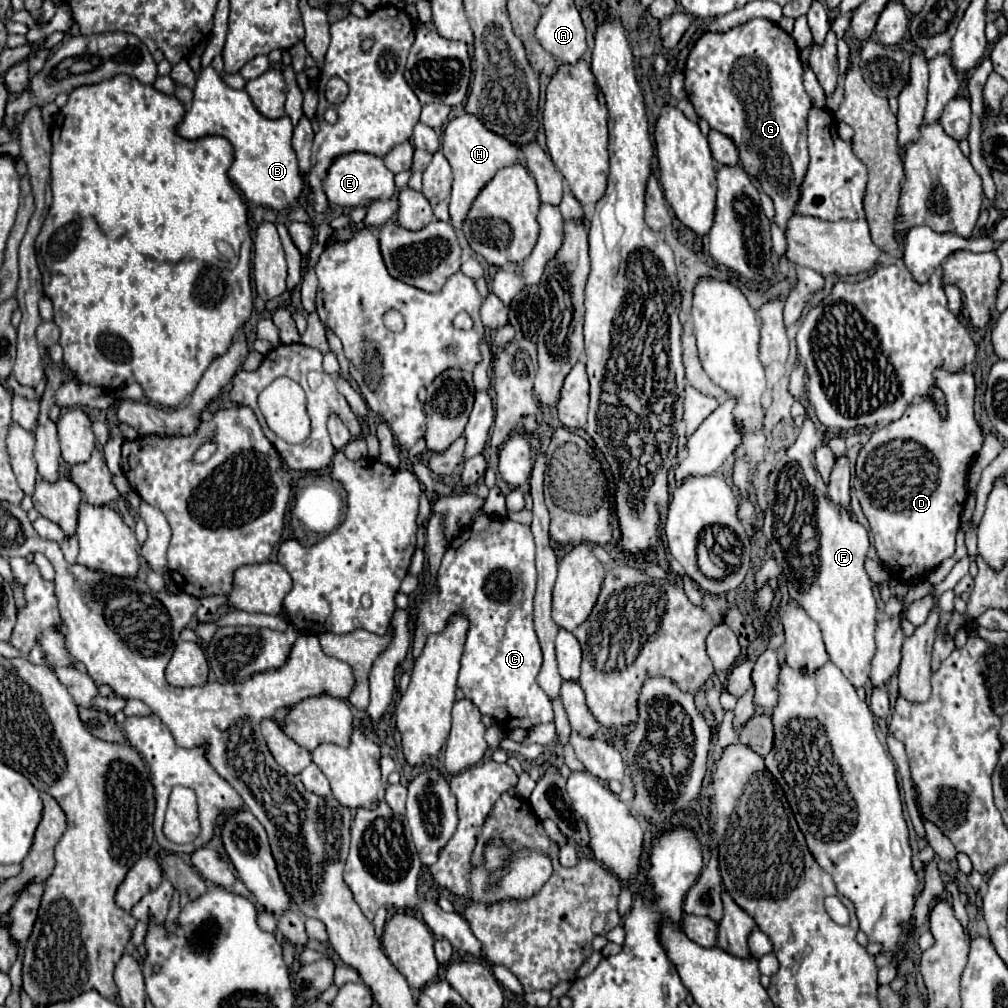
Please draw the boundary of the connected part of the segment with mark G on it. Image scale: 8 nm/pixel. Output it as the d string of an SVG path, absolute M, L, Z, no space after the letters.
M754 18L726 32L706 32L694 44L684 76L698 116L736 142L740 164L762 182L762 190L774 202L776 222L784 230L808 166L806 114L812 104L802 84L796 42L766 18Z

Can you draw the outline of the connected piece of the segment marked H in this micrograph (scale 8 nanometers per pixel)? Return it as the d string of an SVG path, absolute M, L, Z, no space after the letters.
M464 112L446 124L444 138L442 138L442 152L450 162L452 174L454 174L452 198L450 198L450 220L454 228L460 228L468 214L468 206L472 204L472 198L476 198L476 194L480 192L480 186L484 186L484 182L488 182L488 178L492 178L492 174L500 170L500 166L514 164L518 156L518 148L514 142L506 140L504 136L490 132L474 114Z

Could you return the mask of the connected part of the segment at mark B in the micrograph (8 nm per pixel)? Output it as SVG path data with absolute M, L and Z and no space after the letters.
M212 66L204 68L194 88L194 102L186 112L178 134L194 140L208 134L222 134L234 148L234 162L228 168L228 178L258 206L268 206L276 212L286 212L300 196L306 194L306 182L298 168L292 148L292 122L288 116L270 120L262 116L244 90L234 90L224 84L222 74Z

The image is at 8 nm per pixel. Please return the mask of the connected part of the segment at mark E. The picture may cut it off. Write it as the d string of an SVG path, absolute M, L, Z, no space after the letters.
M350 152L336 156L324 176L322 186L328 196L328 202L342 208L370 206L374 200L388 200L396 192L394 174L384 166L384 160L366 152Z

